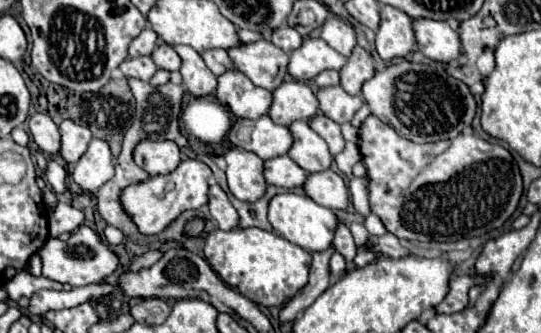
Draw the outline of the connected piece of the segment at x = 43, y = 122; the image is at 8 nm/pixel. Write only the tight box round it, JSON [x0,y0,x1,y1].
[29,114,59,154]

